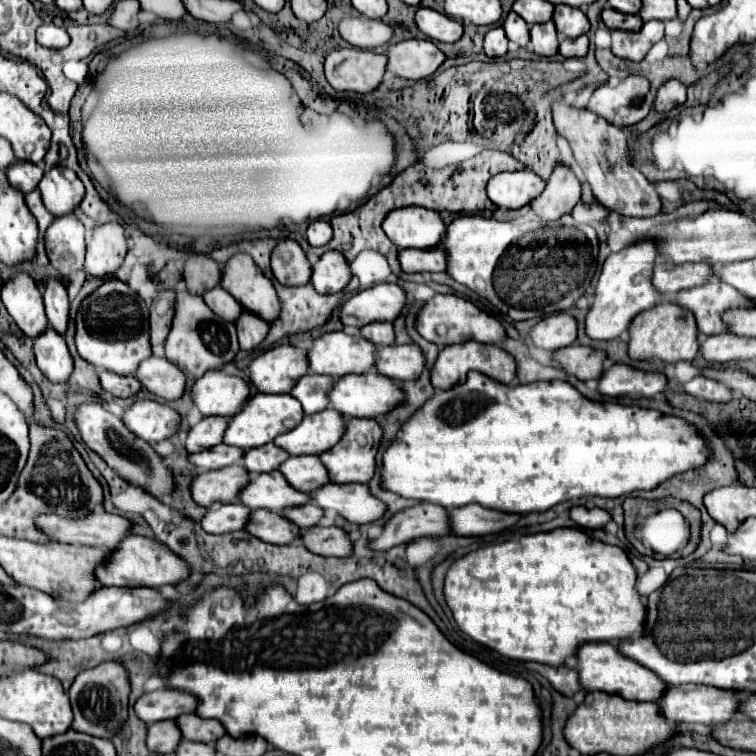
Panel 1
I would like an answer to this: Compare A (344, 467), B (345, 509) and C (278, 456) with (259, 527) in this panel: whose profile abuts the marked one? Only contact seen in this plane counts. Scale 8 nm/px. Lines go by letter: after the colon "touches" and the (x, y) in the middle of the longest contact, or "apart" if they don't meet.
A: apart
B: apart
C: apart

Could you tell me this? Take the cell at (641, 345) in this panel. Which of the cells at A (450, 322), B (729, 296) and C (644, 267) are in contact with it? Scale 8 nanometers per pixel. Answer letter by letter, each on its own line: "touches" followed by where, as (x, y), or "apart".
A: apart
B: touches (690, 312)
C: touches (641, 312)

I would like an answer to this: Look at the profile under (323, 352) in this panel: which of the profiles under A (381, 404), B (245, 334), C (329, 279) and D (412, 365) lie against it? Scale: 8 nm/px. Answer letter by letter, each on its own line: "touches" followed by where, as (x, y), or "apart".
A: touches (353, 373)
B: apart
C: apart
D: touches (373, 357)

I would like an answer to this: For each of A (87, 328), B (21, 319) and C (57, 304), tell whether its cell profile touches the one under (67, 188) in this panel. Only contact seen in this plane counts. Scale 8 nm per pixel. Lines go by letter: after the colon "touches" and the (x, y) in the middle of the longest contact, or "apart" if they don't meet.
A: apart
B: apart
C: apart

